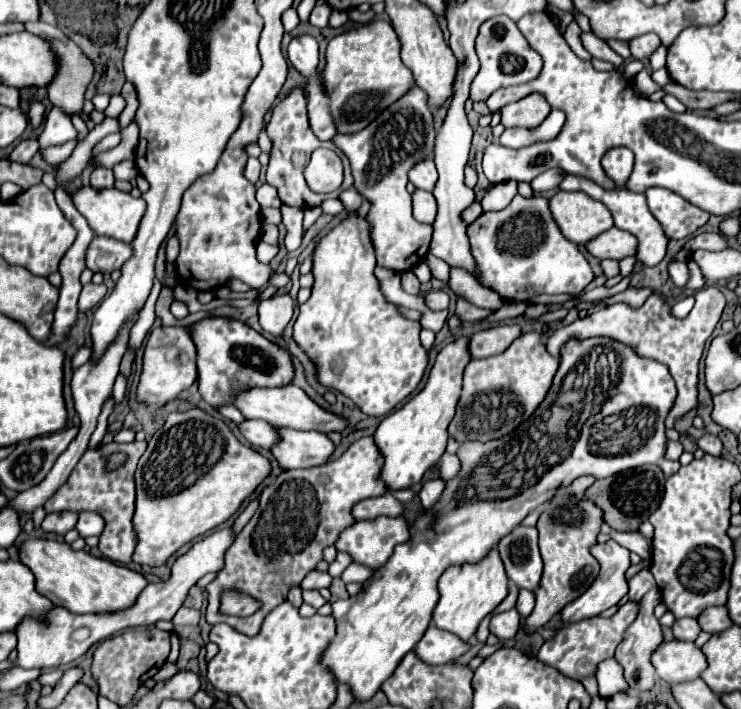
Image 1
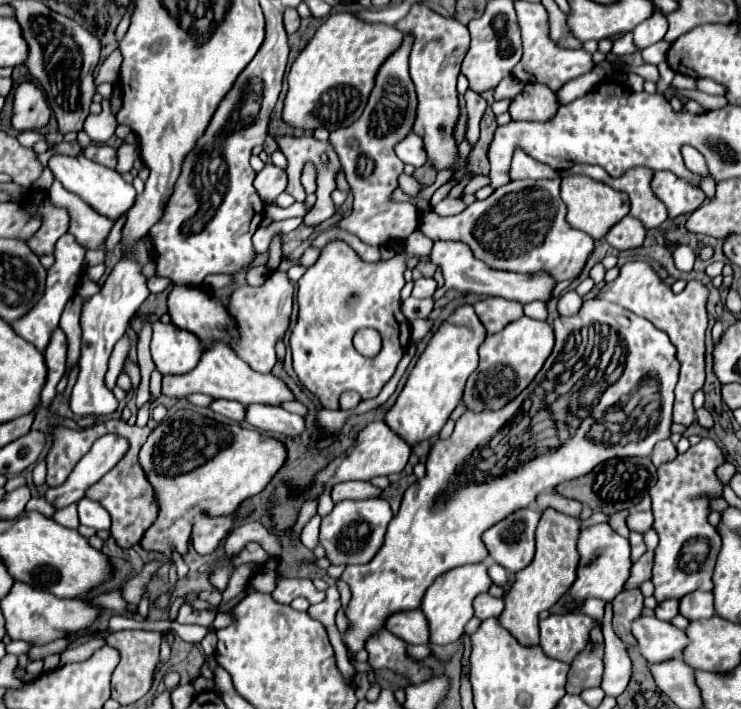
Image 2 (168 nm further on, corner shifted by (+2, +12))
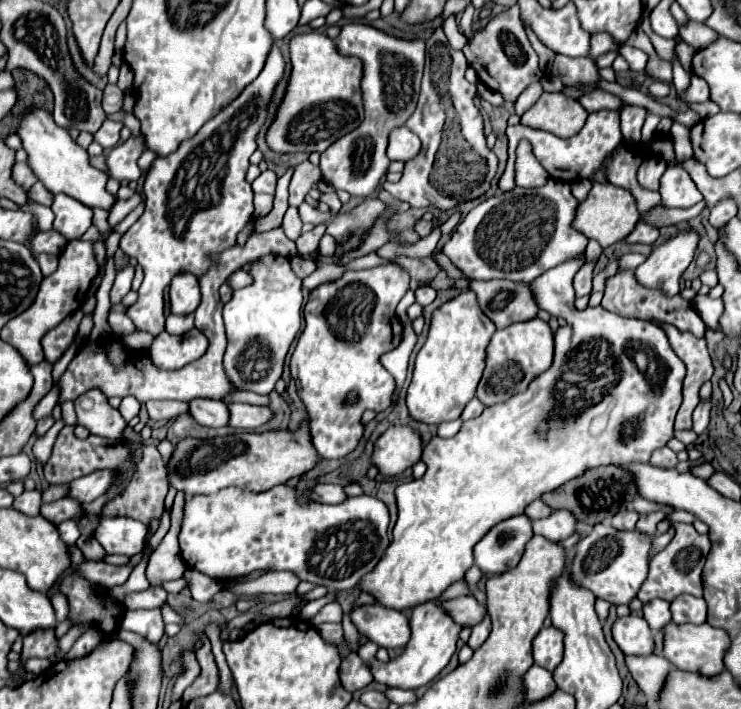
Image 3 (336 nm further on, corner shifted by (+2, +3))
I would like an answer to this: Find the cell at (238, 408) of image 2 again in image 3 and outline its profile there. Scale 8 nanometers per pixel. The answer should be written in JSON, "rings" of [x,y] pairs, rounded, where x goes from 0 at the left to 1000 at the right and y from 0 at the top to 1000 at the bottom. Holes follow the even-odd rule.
{"rings":[[[270,560],[265,566],[254,566],[254,583],[275,602],[302,602],[310,588],[305,568]]]}

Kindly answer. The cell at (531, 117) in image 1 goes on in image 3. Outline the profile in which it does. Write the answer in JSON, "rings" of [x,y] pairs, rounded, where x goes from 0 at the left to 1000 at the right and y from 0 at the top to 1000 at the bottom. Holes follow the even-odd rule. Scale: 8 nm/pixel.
{"rings":[[[731,131],[729,140],[704,162],[704,173],[734,182],[753,193],[777,190],[794,165],[794,157],[761,131]]]}

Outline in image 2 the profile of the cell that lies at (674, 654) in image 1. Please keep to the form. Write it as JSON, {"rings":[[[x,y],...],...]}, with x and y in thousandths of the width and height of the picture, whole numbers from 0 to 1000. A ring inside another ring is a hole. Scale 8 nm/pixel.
{"rings":[[[864,869],[853,880],[853,894],[861,903],[864,922],[877,937],[891,931],[907,931],[907,925],[920,928],[920,920],[928,911],[928,897],[923,889],[883,869]]]}

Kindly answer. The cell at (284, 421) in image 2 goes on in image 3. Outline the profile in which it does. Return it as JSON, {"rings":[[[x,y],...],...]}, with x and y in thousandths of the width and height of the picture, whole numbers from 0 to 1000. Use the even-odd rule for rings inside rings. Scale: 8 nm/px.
{"rings":[[[308,568],[308,580],[310,580],[308,599],[321,605],[343,605],[348,599],[356,599],[367,588],[362,574],[335,568]]]}

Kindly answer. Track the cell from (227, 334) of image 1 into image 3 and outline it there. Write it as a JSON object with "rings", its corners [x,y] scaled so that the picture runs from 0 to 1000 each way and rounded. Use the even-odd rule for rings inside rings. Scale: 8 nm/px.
{"rings":[[[256,385],[235,391],[232,402],[229,402],[229,436],[232,436],[232,441],[240,441],[240,444],[262,441],[262,436],[267,430],[270,430],[267,394],[259,391]]]}

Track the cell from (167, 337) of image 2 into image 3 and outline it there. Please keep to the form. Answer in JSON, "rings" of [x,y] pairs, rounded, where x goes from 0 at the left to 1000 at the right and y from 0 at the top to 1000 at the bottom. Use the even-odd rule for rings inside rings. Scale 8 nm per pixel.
{"rings":[[[259,464],[246,475],[219,467],[208,478],[202,501],[211,518],[232,523],[232,520],[246,520],[248,515],[265,509],[278,492],[281,492],[281,478],[267,464]]]}

